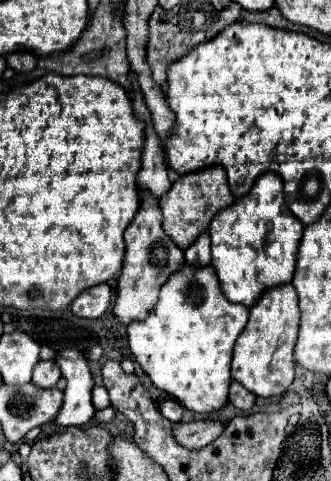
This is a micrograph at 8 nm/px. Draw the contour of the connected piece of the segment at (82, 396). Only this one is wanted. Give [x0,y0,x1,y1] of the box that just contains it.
[54,348,94,426]

